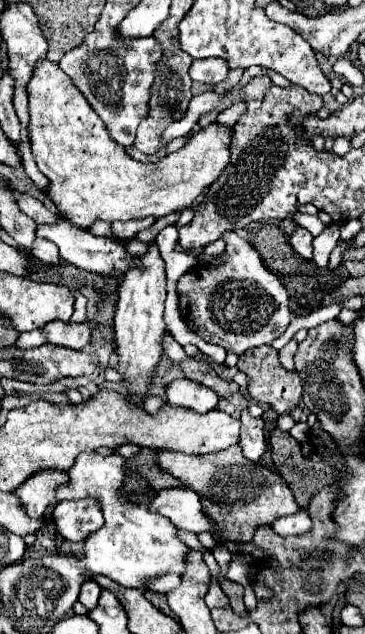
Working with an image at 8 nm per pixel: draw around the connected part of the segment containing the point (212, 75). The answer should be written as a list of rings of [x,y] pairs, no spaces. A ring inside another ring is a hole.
[[[206,58],[206,60],[194,60],[190,66],[190,78],[194,82],[216,86],[226,80],[230,68],[224,58]]]

